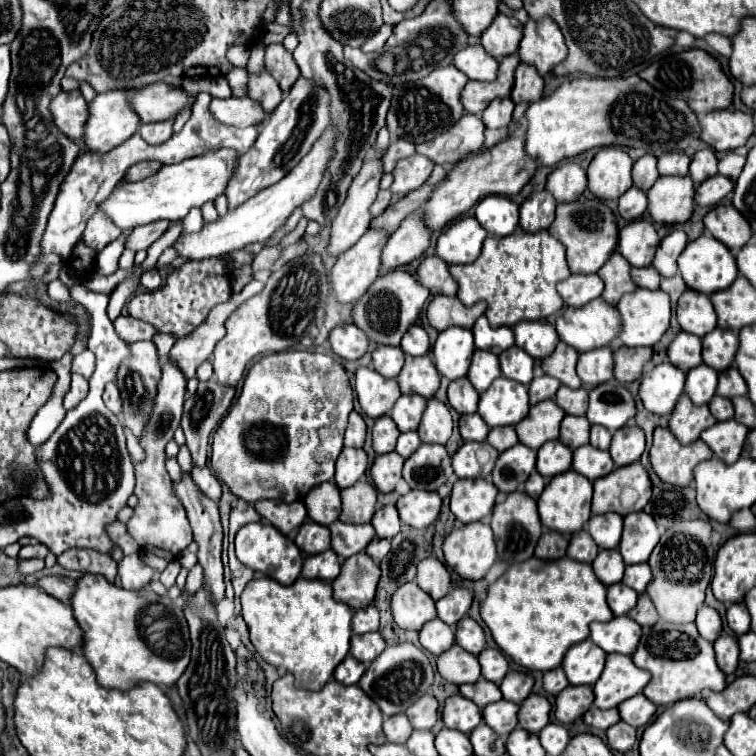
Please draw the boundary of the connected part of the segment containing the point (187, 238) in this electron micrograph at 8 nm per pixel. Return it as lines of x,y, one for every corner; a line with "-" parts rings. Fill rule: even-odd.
327,128
323,132
323,136
319,138
319,142
311,148
311,152
283,180
261,190
257,196
249,198
247,202
243,202
235,210
229,210
225,216
219,216
215,222
205,224
199,232
181,234
173,244
173,248
177,250
177,256
185,258
189,262
205,260
205,258
219,258
219,256
229,254
233,250
241,250
247,244
267,240
277,228
281,228
285,224
285,220
291,216
291,212
297,206
301,206
305,200
309,200
315,194
315,190
321,182
321,174
331,158
333,138
337,138
337,132
333,128

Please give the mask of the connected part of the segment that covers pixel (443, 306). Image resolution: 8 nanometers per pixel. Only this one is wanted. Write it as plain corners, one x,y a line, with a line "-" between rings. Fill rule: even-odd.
435,296
429,306
427,306
427,318
429,324
435,330
445,330
449,326
461,326
461,328
471,328
475,320
485,314
487,302
477,302
473,306
463,306
459,298
449,298
449,296

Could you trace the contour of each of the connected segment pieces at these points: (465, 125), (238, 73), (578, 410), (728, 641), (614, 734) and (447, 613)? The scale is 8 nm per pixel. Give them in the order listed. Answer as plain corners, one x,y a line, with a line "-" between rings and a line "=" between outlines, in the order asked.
463,114
461,120
437,136
431,142
423,142
417,146
419,154
425,154
429,160
441,166
449,166
449,162
457,162
461,154
469,154
483,146
483,130
485,124
477,114
=
233,66
225,78
227,78
229,86
233,86
233,90
237,90
237,94
233,94
233,96
243,96
243,94
241,94
241,86
247,82
245,68
241,68
241,66
=
561,386
557,390
557,396
555,396
555,402
565,410
565,414
573,414
573,416
585,416
585,410
587,410
587,388
567,388
567,386
=
719,636
715,640
717,664
725,674
733,674
739,664
739,646
735,636
=
623,720
617,722
615,726
611,726
607,730
607,742
613,750
619,750
619,752
627,752
637,740
637,732
633,726
625,724
=
453,588
447,596
437,600
437,616
449,624
455,626
469,610
473,602
473,592
467,588

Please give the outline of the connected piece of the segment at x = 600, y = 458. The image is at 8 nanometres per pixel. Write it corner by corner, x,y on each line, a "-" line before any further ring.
585,444
585,446
579,446
577,450
573,450
571,468
593,482
601,476
607,476
611,470
615,470
615,464
613,464
609,452
603,452
591,444

